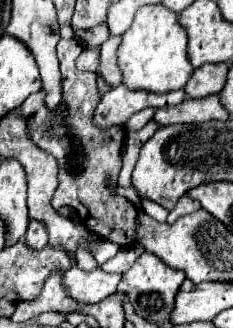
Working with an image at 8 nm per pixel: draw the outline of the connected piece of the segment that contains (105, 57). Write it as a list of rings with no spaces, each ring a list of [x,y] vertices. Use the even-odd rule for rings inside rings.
[[[120,36],[108,38],[102,46],[100,46],[100,64],[96,74],[108,84],[108,86],[118,86],[122,82],[122,72],[116,64],[116,50],[120,46]]]

